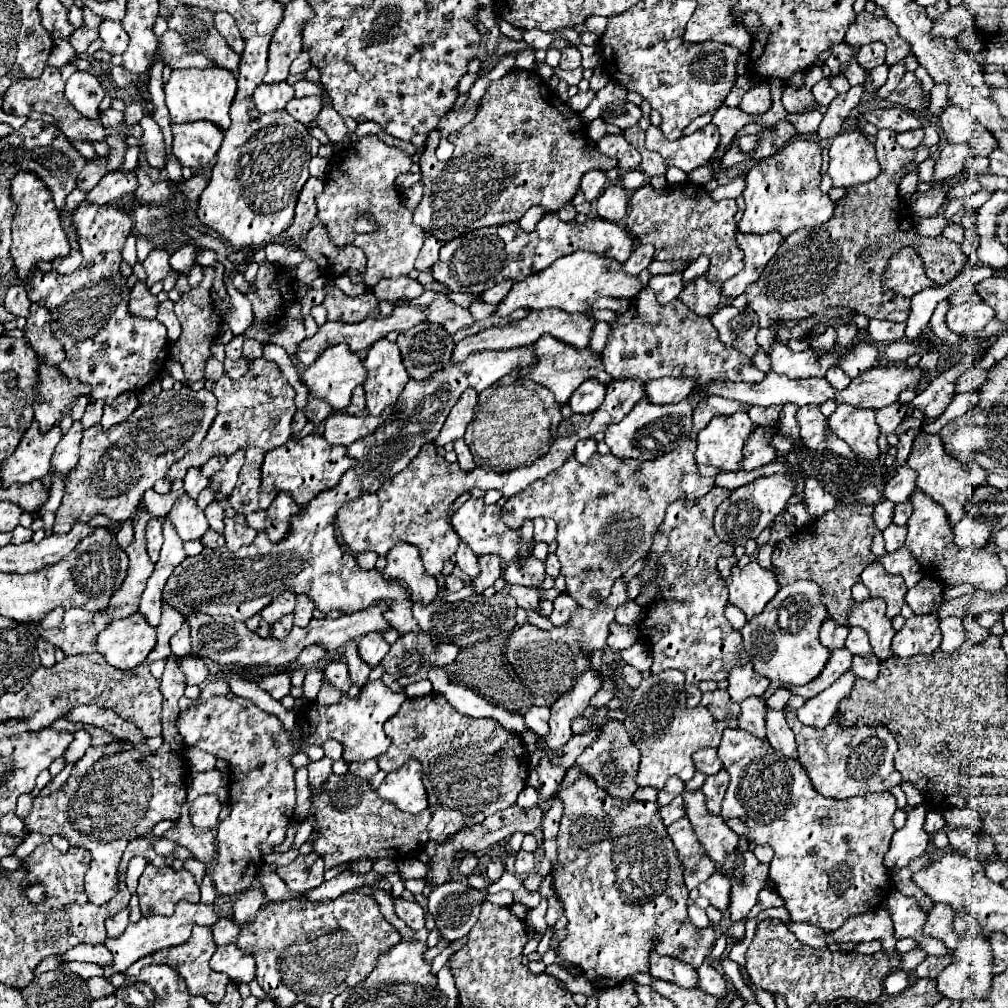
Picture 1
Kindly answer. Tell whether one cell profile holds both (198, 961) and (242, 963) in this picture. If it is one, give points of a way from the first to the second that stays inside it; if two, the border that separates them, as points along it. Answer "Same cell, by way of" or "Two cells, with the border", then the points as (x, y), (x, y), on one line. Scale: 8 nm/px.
Two cells, with the border (217, 945), (217, 950), (213, 953), (212, 959), (210, 960), (210, 966), (216, 972), (221, 972), (225, 975), (228, 975), (233, 980), (233, 983)

